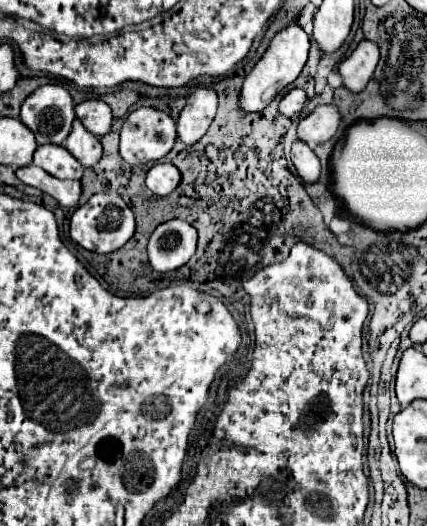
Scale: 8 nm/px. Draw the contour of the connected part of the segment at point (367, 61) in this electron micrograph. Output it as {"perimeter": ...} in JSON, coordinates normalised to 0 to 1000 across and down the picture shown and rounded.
{"perimeter":[[[848,76],[834,95],[806,110],[792,125],[801,148],[806,148],[806,163],[820,175],[848,175],[862,160],[862,152],[871,148],[881,122],[890,114],[890,95],[885,84],[871,76]]]}

